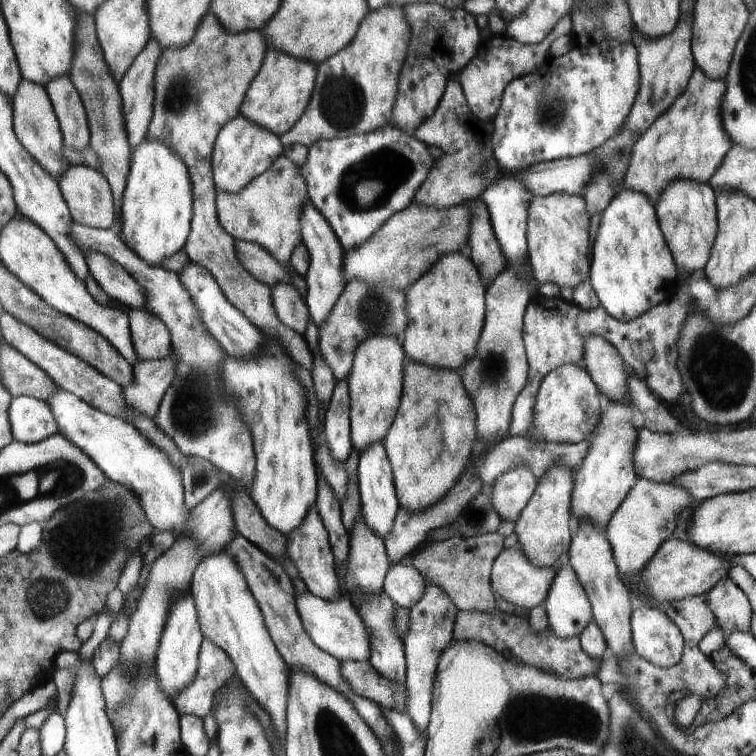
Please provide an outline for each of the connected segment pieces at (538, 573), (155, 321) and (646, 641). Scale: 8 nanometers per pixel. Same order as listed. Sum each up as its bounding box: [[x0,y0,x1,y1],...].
[[491,543,558,611],[127,309,172,361],[632,598,682,667]]

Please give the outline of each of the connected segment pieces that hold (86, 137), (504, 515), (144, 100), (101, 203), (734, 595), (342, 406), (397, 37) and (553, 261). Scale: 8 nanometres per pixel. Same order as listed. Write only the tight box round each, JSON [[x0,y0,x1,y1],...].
[[47,75,91,152],[491,465,539,522],[119,38,162,150],[59,167,118,229],[707,576,752,635],[324,378,353,461],[282,6,411,147],[528,193,592,291]]

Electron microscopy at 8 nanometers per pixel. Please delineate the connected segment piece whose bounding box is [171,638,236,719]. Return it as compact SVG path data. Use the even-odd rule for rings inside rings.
M204 638L194 678L171 701L180 716L194 715L203 719L212 712L214 694L234 675L235 666L230 656Z

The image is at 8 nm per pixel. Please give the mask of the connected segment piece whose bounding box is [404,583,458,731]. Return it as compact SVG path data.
M432 583L426 584L426 592L418 604L409 609L404 646L406 646L407 676L405 682L409 690L406 714L414 721L420 731L426 730L432 710L433 688L440 655L453 640L453 630L457 615L456 605L444 590Z

